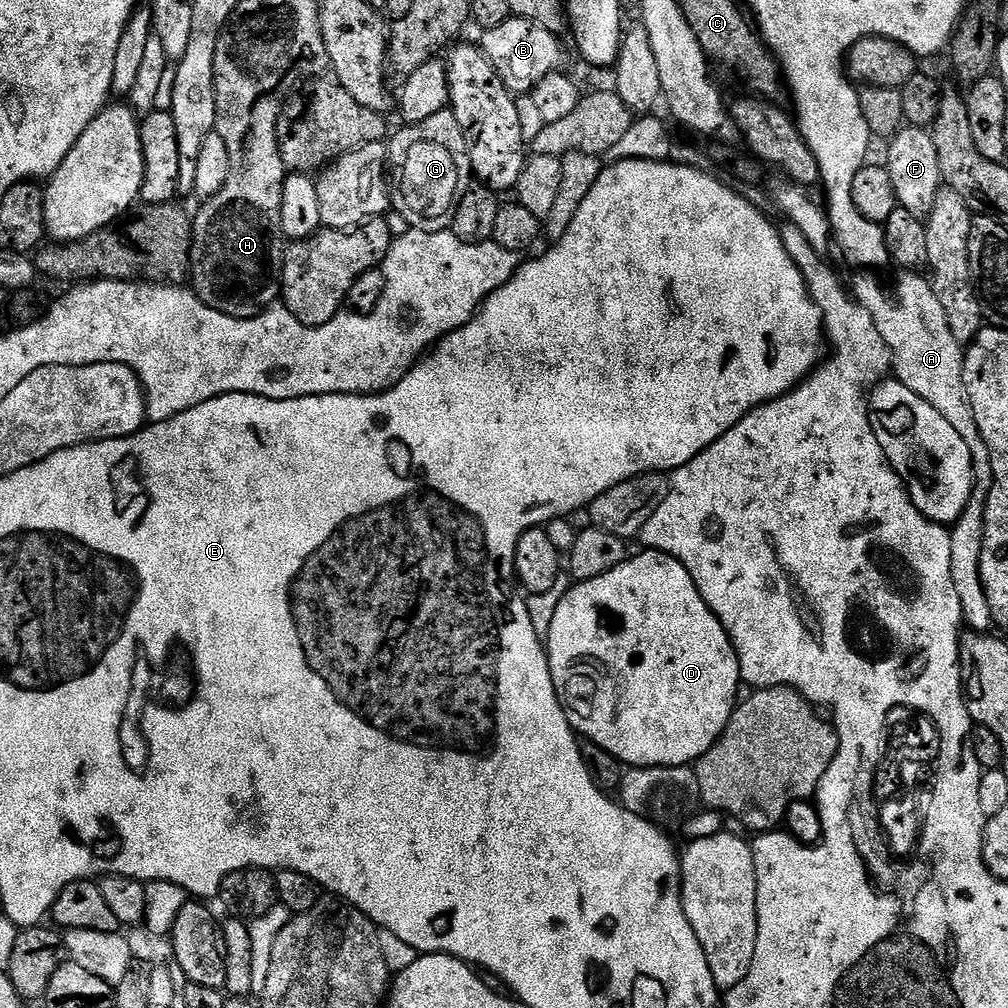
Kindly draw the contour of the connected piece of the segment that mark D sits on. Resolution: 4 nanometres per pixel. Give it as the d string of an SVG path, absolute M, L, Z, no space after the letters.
M640 550L637 556L636 553L629 555L627 560L614 566L614 570L598 578L573 583L562 602L558 602L558 610L554 610L554 622L550 622L546 651L554 690L573 732L587 743L596 744L602 750L606 750L624 766L683 768L695 765L696 761L702 758L702 754L706 754L706 750L710 750L710 746L714 746L714 742L718 742L718 738L726 730L726 722L730 722L741 695L740 663L722 622L710 610L710 606L706 606L702 594L698 594L698 586L694 586L694 578L690 578L686 566L682 566L682 562L664 552Z

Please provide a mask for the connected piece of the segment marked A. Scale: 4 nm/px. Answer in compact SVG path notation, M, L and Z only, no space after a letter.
M904 270L896 280L896 304L884 293L884 288L875 280L875 275L860 274L856 285L851 285L850 292L856 303L861 304L874 318L874 326L878 326L878 334L886 342L890 353L890 368L895 379L901 380L906 387L914 390L918 398L930 402L954 430L958 430L962 442L970 446L972 455L972 493L970 502L966 502L966 510L951 525L950 531L950 578L954 582L956 603L963 623L971 631L987 633L994 621L990 602L982 586L980 563L982 562L982 538L984 537L984 519L986 518L986 502L988 492L992 489L992 459L990 450L978 430L978 422L974 422L974 410L968 401L964 385L964 354L965 349L954 338L950 331L950 322L946 322L946 310L942 310L942 302L938 302L938 294L934 294L931 279L920 277L916 270Z

